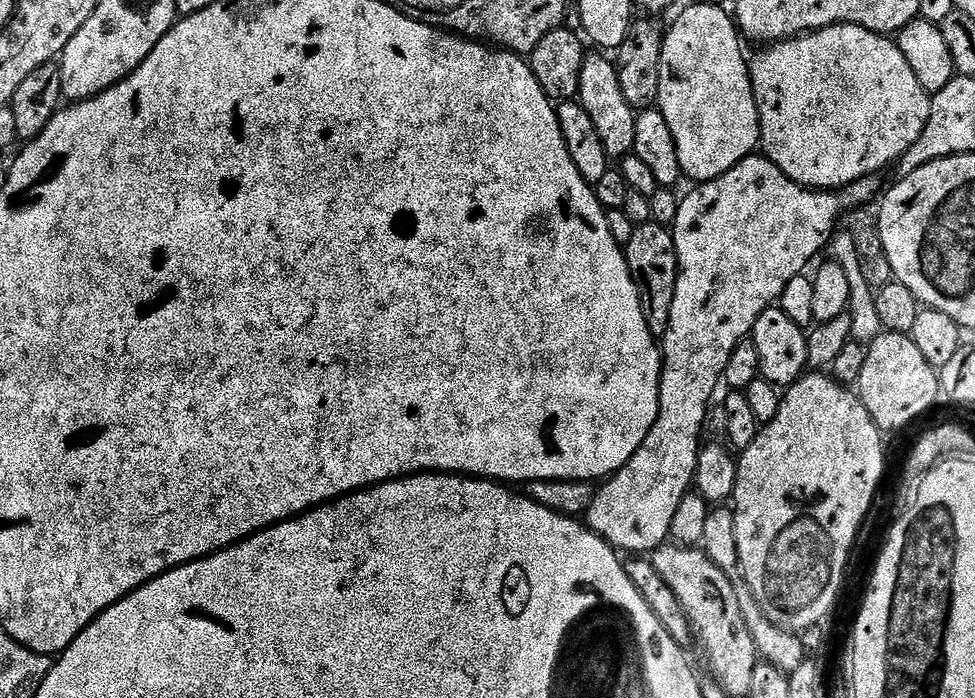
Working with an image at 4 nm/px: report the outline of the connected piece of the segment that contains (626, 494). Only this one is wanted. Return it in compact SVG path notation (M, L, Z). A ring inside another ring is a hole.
M753 154L746 157L742 162L738 162L738 166L726 170L726 174L722 174L713 180L705 180L697 183L695 187L693 187L696 189L694 189L688 197L685 195L683 199L681 199L676 220L670 226L677 252L679 272L677 274L676 289L674 290L673 306L670 307L668 329L662 337L662 367L660 370L658 418L654 418L654 426L650 426L650 434L646 434L642 446L638 446L638 450L630 458L630 462L626 462L626 466L622 466L617 472L613 472L611 476L607 477L607 479L595 489L592 497L592 505L588 507L586 513L587 527L591 528L592 531L602 537L603 540L608 541L613 548L619 550L621 553L628 552L624 554L651 554L658 545L665 543L665 541L672 536L672 523L674 522L674 514L678 514L678 502L682 502L682 498L693 487L696 478L698 454L702 447L700 435L703 434L704 423L708 420L708 403L711 402L712 395L716 392L716 387L721 387L724 371L726 370L726 362L730 362L730 354L734 350L734 346L738 346L738 342L742 342L751 337L754 322L758 322L758 314L762 314L762 310L773 307L773 305L779 301L782 290L786 290L786 282L790 282L790 278L801 275L801 273L807 269L804 267L806 267L823 248L825 251L825 249L829 247L830 241L838 228L836 223L839 222L840 218L842 220L846 210L863 209L865 206L871 205L870 202L872 199L875 201L877 197L881 195L882 187L880 188L880 179L881 177L879 175L858 178L858 182L848 184L840 191L809 190L800 184L796 184L790 178L786 178L786 174L782 174L782 170L778 170L778 166L774 166L774 162L770 162L767 156L763 154Z

